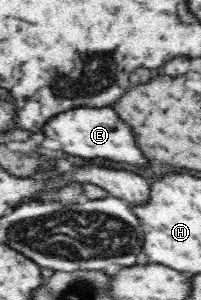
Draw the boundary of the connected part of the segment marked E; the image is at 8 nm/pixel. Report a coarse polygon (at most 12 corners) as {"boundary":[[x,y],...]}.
{"boundary":[[114,107],[58,114],[45,138],[80,158],[148,170],[132,126]]}

